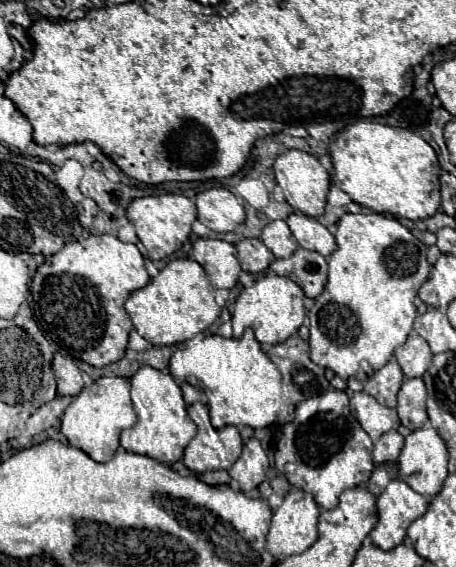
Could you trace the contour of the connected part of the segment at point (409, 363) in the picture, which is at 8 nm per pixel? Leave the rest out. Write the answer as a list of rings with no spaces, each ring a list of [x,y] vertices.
[[[411,332],[407,342],[395,350],[395,356],[405,378],[423,376],[433,358],[433,354],[429,354],[429,344],[415,332]]]

